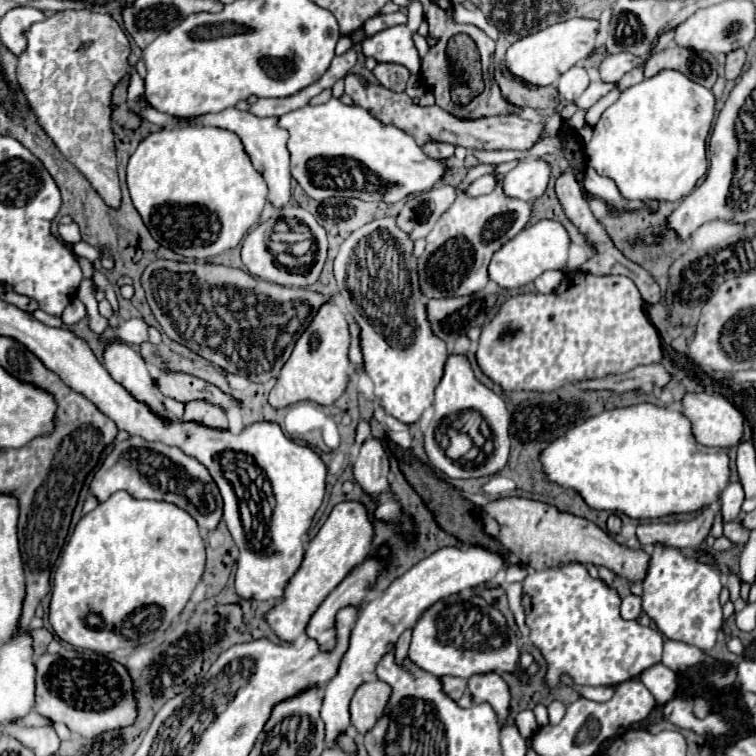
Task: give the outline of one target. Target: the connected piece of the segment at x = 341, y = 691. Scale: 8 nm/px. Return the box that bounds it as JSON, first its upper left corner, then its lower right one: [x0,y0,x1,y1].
[321,547,507,747]

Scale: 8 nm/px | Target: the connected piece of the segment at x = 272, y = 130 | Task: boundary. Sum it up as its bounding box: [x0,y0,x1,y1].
[179,107,291,209]

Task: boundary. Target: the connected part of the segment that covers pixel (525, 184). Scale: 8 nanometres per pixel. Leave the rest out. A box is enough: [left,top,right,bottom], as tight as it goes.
[505,159,551,201]

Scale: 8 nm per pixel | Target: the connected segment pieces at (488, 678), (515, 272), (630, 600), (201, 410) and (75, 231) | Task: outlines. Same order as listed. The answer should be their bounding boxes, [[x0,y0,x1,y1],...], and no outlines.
[[469,673,509,725],[489,221,569,289],[621,595,641,619],[183,401,227,429],[59,223,81,243]]

